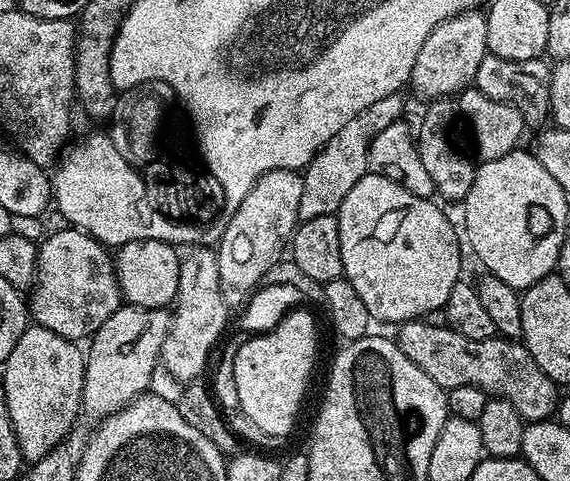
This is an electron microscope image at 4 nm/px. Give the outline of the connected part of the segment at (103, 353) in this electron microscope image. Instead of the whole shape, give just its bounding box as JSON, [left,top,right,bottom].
[81,304,171,420]

